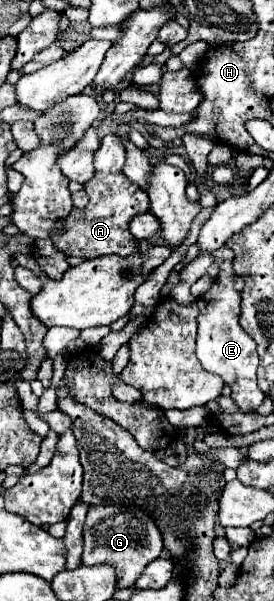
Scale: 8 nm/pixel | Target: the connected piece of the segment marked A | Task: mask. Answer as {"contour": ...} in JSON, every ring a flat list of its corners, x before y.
{"contour":[[105,135,99,151,95,153,95,175,85,183,85,191,89,195,89,203,83,209,73,209,73,213,63,221,65,231,53,233,51,239,57,247,65,249,69,255,95,259,103,255,133,255,137,253,139,241,129,235,129,221,139,213,149,211,147,193,129,181,121,169,125,163,125,147,121,145,117,135]]}

